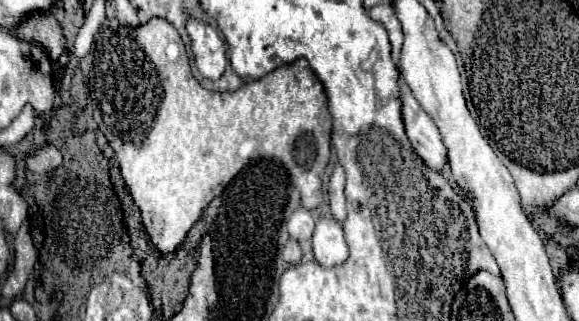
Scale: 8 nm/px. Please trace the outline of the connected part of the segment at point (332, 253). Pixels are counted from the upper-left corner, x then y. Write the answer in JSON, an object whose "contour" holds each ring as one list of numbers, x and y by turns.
{"contour":[[320,218,316,222,312,244,316,262,326,268,338,266,348,258,348,246,344,242,342,226,334,218]]}

